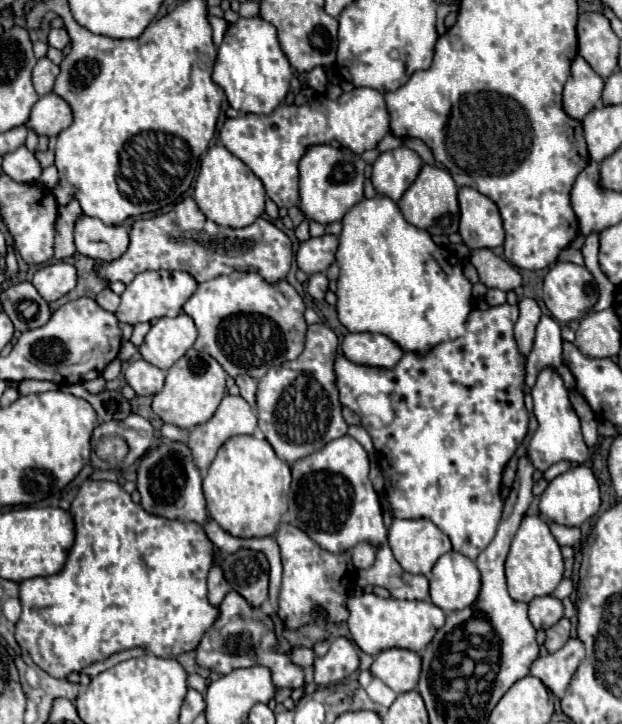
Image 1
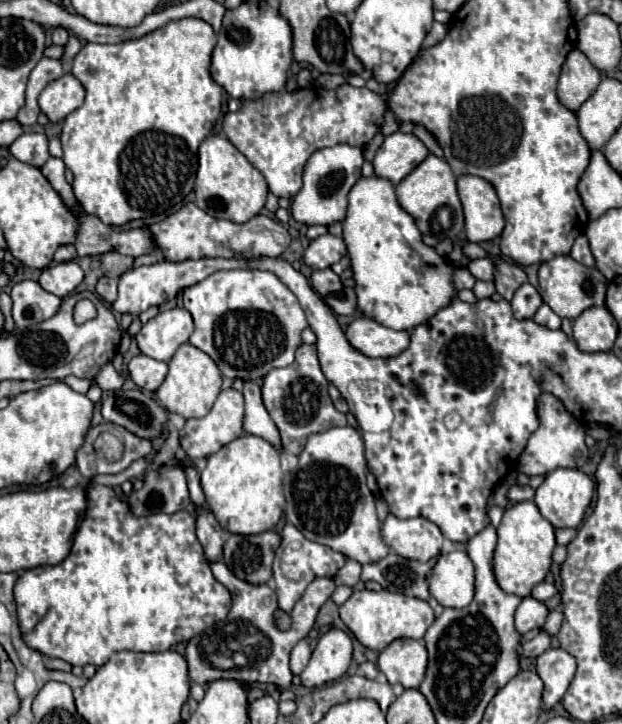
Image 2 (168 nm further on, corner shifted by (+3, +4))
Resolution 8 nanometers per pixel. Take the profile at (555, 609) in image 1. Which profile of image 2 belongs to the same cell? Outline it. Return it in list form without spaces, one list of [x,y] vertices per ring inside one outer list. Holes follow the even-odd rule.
[[[525,596],[515,612],[515,628],[521,634],[525,634],[533,628],[541,628],[545,624],[547,614],[549,614],[549,608],[543,602],[535,600],[533,596]]]

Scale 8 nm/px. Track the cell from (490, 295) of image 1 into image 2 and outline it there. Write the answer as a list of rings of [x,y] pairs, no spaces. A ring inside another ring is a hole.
[[[477,280],[475,286],[473,286],[473,292],[477,298],[491,298],[495,294],[495,284],[493,282],[483,282],[483,280]]]

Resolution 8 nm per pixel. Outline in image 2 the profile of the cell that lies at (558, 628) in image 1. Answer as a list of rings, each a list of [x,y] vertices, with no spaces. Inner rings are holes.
[[[541,630],[533,640],[523,642],[523,656],[537,658],[537,656],[541,656],[545,650],[549,650],[549,646],[551,646],[551,636],[549,636],[545,630]]]

